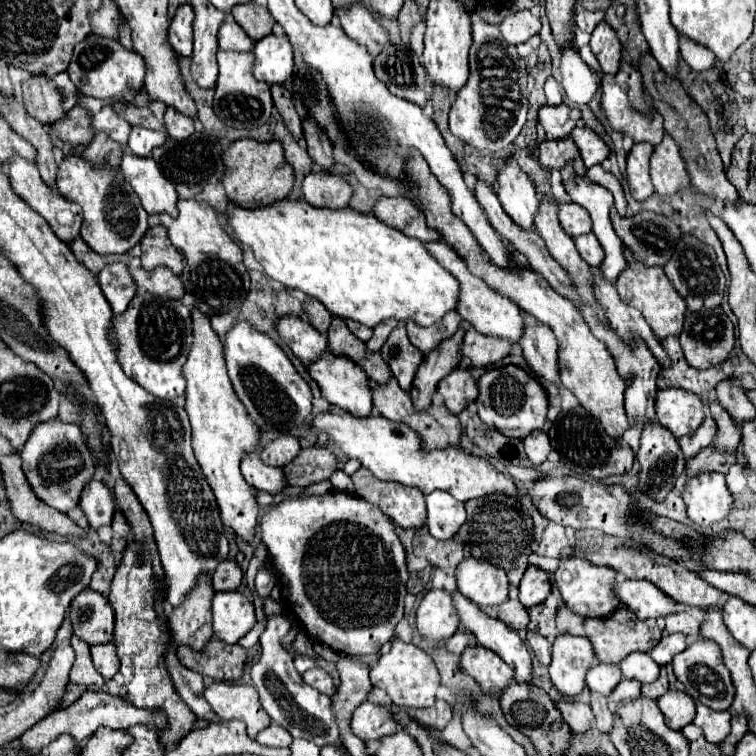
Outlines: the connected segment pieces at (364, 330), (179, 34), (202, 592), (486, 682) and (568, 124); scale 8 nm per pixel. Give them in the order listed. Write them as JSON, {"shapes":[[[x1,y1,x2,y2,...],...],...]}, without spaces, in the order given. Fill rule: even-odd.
{"shapes":[[[347,320,347,324,349,324,349,330,351,330,359,340,363,340,363,342,369,340,369,336,371,336,371,328,367,328,367,326,363,326,363,324,355,322,355,320]],[[181,4,169,26,169,42,179,52,179,56,191,56,193,52,191,24,193,24,193,8,189,4]],[[201,576,193,586,193,592,185,596,183,604,171,610,169,628,173,632,175,644,185,644,201,650,209,642,209,638,213,636,211,632,213,594,215,594,213,584,209,582,209,578]],[[483,646,465,648,461,654,461,668,479,682,485,694,499,696,503,688,513,680,513,670,509,664,505,664,495,652]],[[567,104,543,106,539,110,539,122,543,124,547,138,567,138,581,118,579,108,569,108]]]}

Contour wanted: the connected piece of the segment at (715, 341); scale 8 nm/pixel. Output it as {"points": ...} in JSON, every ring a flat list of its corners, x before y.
{"points":[[721,306,703,308,701,312,687,312,685,328,681,332,681,346,689,366,699,370,717,366,727,358,733,344,733,324]]}

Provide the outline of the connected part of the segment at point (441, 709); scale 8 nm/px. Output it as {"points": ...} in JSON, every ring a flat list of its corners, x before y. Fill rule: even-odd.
{"points":[[437,700,433,708,417,708,417,710,407,710,407,712,417,724,425,728,433,728,433,730,443,730,447,722,453,718,453,710,445,700]]}

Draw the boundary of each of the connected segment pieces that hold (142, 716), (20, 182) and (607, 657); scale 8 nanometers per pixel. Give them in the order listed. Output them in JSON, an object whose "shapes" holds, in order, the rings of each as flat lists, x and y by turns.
{"shapes":[[[85,692,71,706,51,712,45,720,41,720,33,728,29,728,29,732,25,732,21,736,19,744,23,748,27,748,31,754,37,754,45,744,49,744,51,740,55,740,63,732,75,736,75,740,81,744,83,740,87,740,101,726,107,726,107,728,113,728,113,730,115,728,125,730,125,728,131,728,135,724,153,724,157,730,161,730,167,724,167,716,165,716,165,712,159,712,159,710,135,708,133,704,129,704,127,698,121,698,121,696,111,696,111,694,105,694,105,692]],[[13,154,9,158,9,180,13,184,13,192,17,192,17,196,21,196,35,212,39,212,49,222,49,226,57,234,57,238,61,238,63,242,71,242,79,234,79,230,81,230,81,206,77,206,73,200,67,200,57,190,47,188,47,184,39,176,35,162,25,160,19,154]],[[621,608,607,618,585,618,585,632,595,648,599,662,613,662,613,664,621,662,627,654,631,654,635,650,649,652,653,646,659,644,659,640,663,636,663,632,661,632,661,628,657,628,655,620,639,620,635,616,635,612,631,612,627,608]]]}

